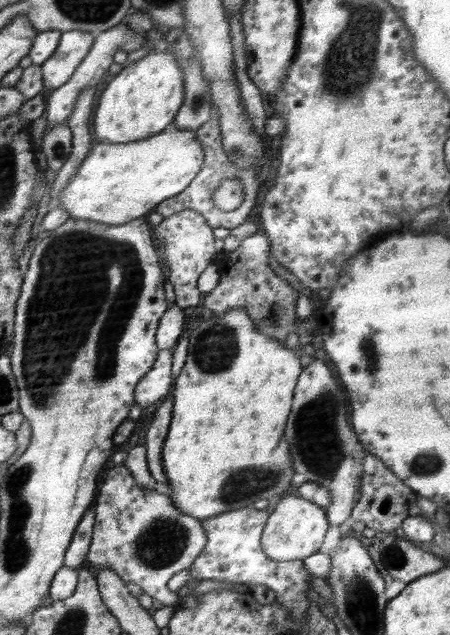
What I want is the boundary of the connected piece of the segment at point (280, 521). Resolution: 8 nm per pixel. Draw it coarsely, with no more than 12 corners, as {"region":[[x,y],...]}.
{"region":[[299,495],[281,498],[262,549],[279,561],[317,553],[327,518]]}

